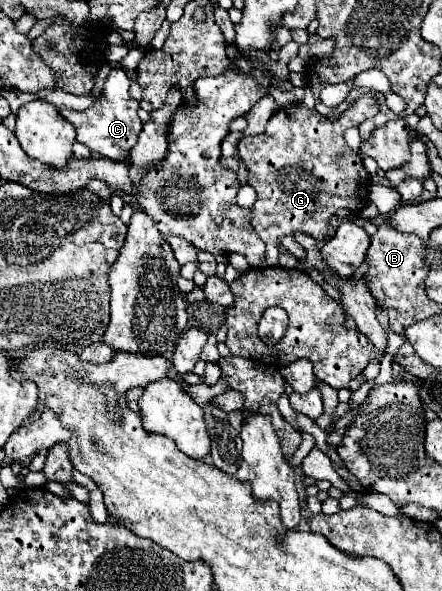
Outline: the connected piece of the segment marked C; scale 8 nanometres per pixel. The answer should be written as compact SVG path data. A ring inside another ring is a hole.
M112 68L104 90L100 94L100 98L86 110L78 112L78 110L70 110L70 108L60 108L58 112L76 128L76 138L80 144L88 146L94 152L100 152L102 156L110 158L110 160L126 160L128 152L134 148L134 144L138 142L138 134L142 132L142 122L138 118L138 102L130 98L128 94L130 88L130 80L126 76L126 70L122 68Z

